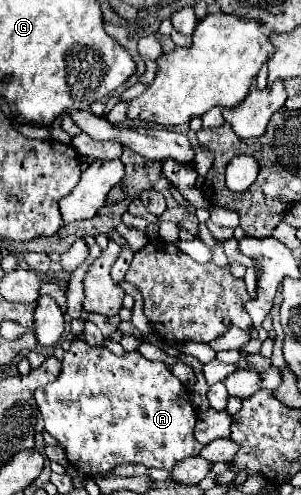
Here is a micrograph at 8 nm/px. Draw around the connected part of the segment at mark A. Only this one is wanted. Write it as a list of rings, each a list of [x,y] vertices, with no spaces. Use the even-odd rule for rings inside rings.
[[[75,339],[71,341],[71,349],[65,351],[61,375],[53,383],[37,389],[35,401],[45,421],[45,431],[59,441],[71,465],[89,477],[109,473],[121,463],[143,463],[145,467],[173,471],[181,459],[197,457],[203,449],[193,435],[197,411],[189,397],[185,397],[183,383],[171,373],[167,363],[149,361],[139,351],[117,357],[107,347],[91,347]]]

